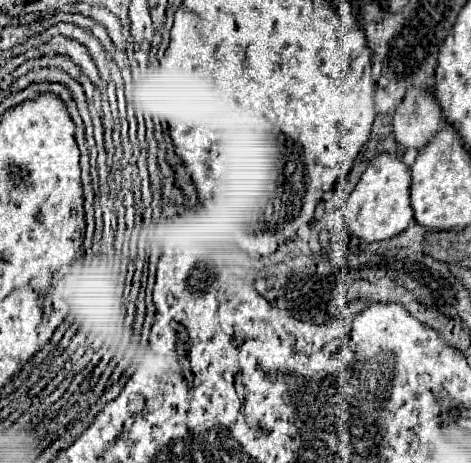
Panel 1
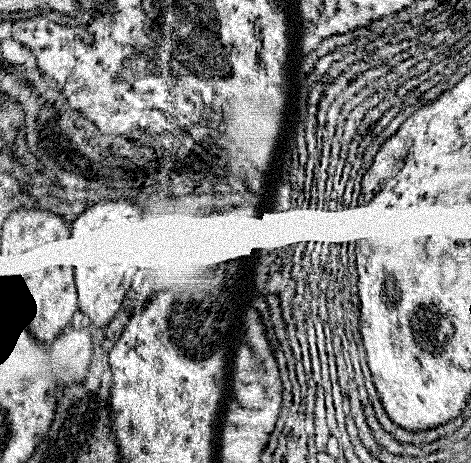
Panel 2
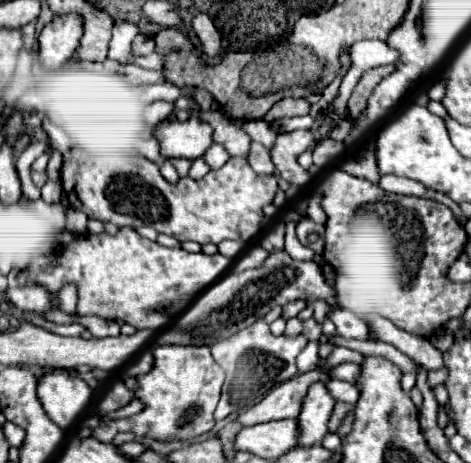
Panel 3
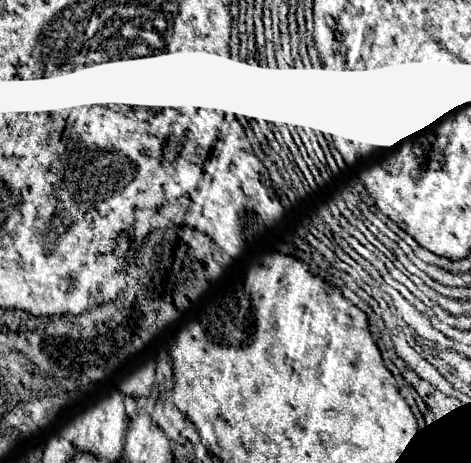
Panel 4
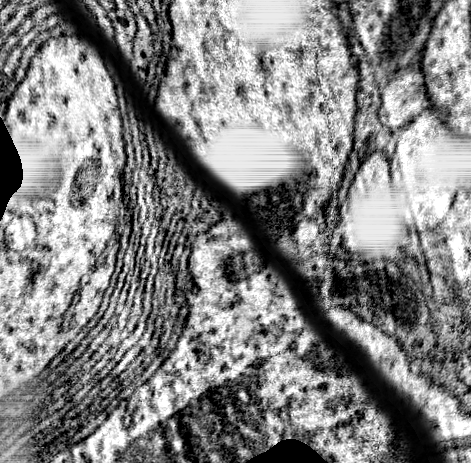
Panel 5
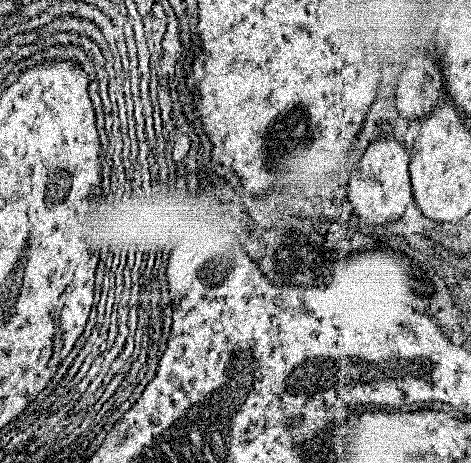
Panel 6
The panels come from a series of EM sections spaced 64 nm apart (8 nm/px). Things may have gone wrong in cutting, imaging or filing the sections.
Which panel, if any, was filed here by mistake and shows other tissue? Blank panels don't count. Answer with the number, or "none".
3

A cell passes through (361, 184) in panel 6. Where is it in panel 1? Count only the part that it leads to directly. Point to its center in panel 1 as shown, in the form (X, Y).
(379, 210)

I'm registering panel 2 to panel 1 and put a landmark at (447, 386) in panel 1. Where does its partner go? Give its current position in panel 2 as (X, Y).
(65, 43)

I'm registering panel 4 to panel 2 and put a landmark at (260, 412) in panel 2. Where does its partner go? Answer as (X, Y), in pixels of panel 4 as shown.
(364, 330)

